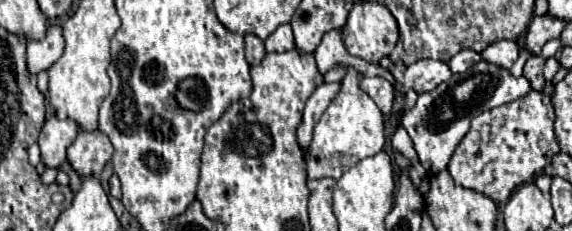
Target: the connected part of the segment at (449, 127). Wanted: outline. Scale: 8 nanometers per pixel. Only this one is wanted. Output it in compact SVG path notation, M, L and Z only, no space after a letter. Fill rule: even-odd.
M476 51L456 53L448 61L448 67L452 73L464 73L464 71L466 73L452 75L450 83L446 81L428 93L420 93L416 105L410 111L406 111L400 119L400 125L408 131L412 143L414 143L414 149L418 153L418 159L420 159L422 167L426 167L428 175L438 175L440 171L444 171L448 167L448 161L450 161L454 149L458 147L458 143L464 139L464 135L470 129L466 125L470 125L470 121L476 115L480 115L486 109L492 109L496 105L510 103L518 97L524 97L530 91L530 83L524 77L512 79L512 75L508 75L506 69L500 69L500 67L496 67L492 63L484 63L484 61L478 63L478 61L480 61L480 53L476 53Z

